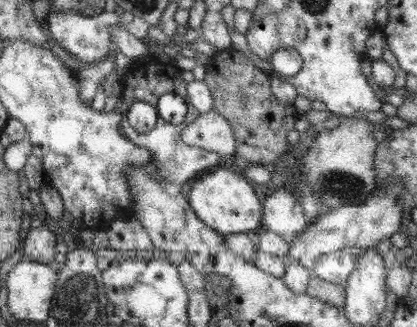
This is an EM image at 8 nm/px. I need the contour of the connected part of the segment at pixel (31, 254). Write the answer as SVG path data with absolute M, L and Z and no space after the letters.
M46 224L37 229L28 227L23 241L24 256L40 264L50 265L56 254L56 240L61 240L61 237L52 233Z

